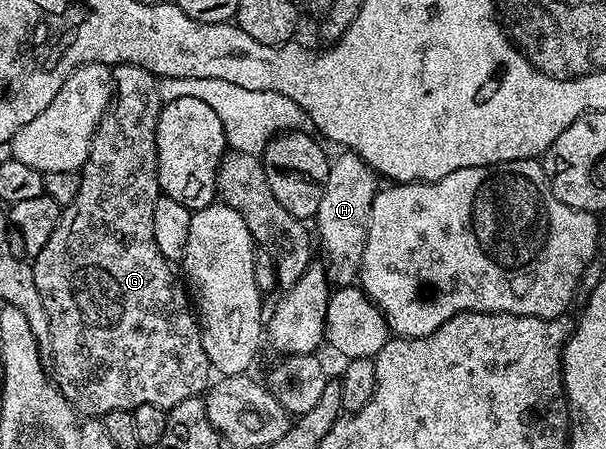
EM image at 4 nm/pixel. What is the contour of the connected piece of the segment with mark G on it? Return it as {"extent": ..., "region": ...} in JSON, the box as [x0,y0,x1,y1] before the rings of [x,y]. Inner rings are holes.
{"extent":[33,66,213,416],"region":[[[140,66],[114,67],[113,97],[103,113],[103,119],[95,129],[87,163],[79,174],[77,196],[68,206],[62,207],[57,228],[53,236],[49,236],[49,244],[45,244],[45,248],[41,248],[41,252],[33,258],[33,280],[37,280],[37,292],[41,292],[41,300],[45,300],[45,312],[49,314],[49,332],[53,344],[53,352],[49,358],[50,361],[55,361],[53,381],[68,402],[83,416],[102,416],[114,410],[132,411],[141,404],[170,408],[181,404],[181,400],[200,397],[213,378],[211,362],[205,356],[205,348],[199,335],[199,323],[193,313],[188,291],[181,285],[177,274],[177,279],[175,279],[175,274],[171,271],[174,270],[172,263],[168,262],[161,248],[157,248],[157,240],[153,240],[153,206],[161,197],[157,176],[157,140],[155,139],[160,109],[159,83],[154,74],[150,74],[148,70]]]}

